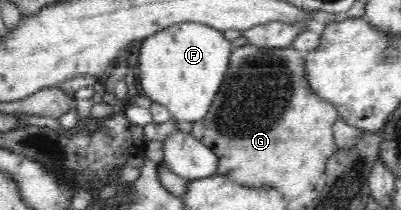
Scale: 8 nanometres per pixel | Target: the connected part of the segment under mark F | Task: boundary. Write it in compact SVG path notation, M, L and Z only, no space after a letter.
M181 22L157 31L156 34L145 37L139 48L137 71L141 88L153 103L165 106L176 121L193 123L199 121L208 114L217 92L225 81L232 50L231 41L225 38L223 31L213 29L200 22Z

